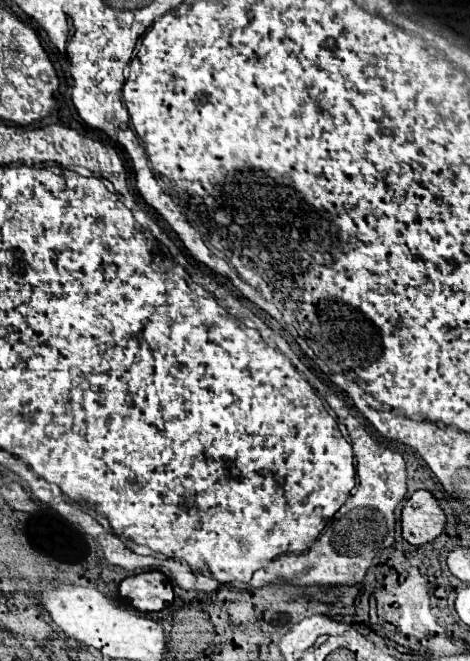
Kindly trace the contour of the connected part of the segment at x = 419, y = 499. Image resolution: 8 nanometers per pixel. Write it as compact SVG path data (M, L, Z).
M416 491L402 509L402 537L412 545L434 541L446 527L446 515L428 491Z

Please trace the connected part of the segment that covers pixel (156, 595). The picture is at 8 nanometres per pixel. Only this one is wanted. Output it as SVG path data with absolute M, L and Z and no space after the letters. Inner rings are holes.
M144 571L120 583L120 597L142 613L160 611L174 601L172 581L160 571Z

